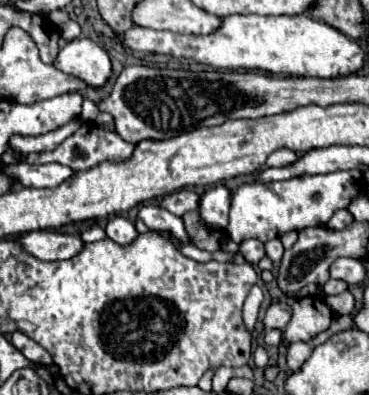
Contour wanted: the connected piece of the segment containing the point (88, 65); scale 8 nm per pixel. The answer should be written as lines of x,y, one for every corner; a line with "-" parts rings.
74,39
60,49
54,65
78,79
88,87
100,89
112,77
112,63
108,53
92,39

